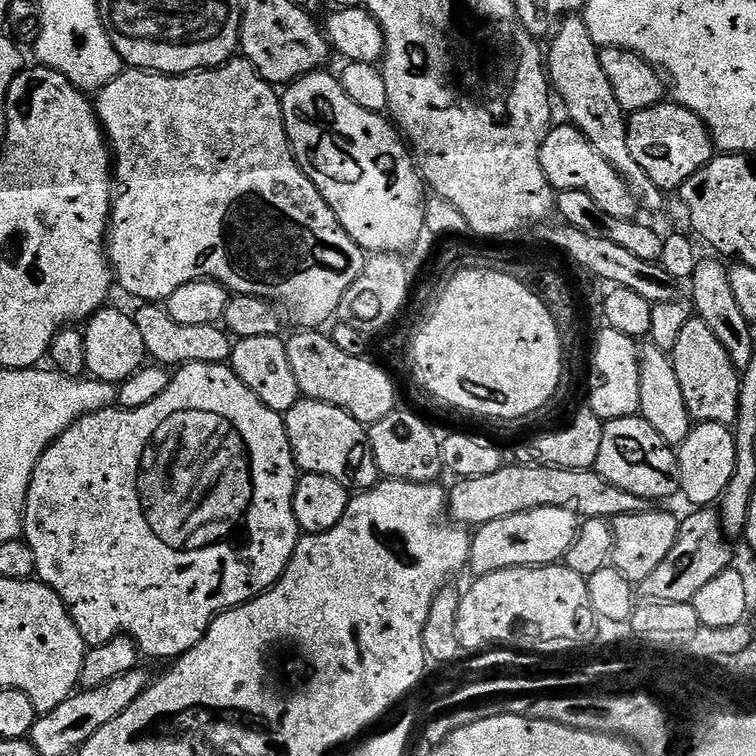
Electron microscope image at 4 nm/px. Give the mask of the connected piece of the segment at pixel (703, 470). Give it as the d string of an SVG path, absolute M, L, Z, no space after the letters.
M718 422L697 423L690 430L686 442L678 445L678 474L682 496L697 509L715 505L724 495L726 486L734 478L736 461L736 434L727 424Z

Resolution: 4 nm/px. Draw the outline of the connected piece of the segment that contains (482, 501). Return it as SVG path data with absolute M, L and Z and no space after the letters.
M509 463L494 474L485 474L483 478L457 479L453 488L447 489L448 515L461 526L479 526L486 522L498 522L498 518L510 518L510 514L522 514L526 510L538 510L546 506L565 508L576 513L580 518L602 518L612 521L622 514L638 514L653 511L653 501L638 498L638 494L630 494L626 490L618 490L614 482L606 482L595 470L558 470L557 468L543 468L542 466L526 466L525 464Z

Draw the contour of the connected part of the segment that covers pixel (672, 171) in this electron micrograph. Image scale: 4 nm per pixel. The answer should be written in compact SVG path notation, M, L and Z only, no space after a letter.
M661 102L627 117L630 154L650 174L650 182L665 190L679 190L695 172L712 160L714 145L708 128L690 110L675 102Z

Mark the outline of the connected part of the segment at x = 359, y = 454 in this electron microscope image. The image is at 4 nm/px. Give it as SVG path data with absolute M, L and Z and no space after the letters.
M302 398L289 412L283 413L283 418L290 450L301 473L329 476L349 490L373 488L381 479L370 450L368 428L346 414L346 410L321 400Z

